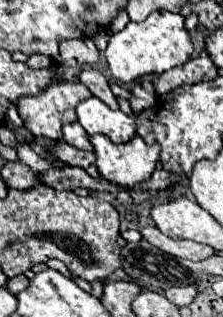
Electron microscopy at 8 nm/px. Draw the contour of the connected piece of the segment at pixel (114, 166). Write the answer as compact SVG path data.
M93 135L91 145L101 177L121 187L133 187L149 179L161 151L161 145L147 145L139 135L121 145L111 143L105 135Z

